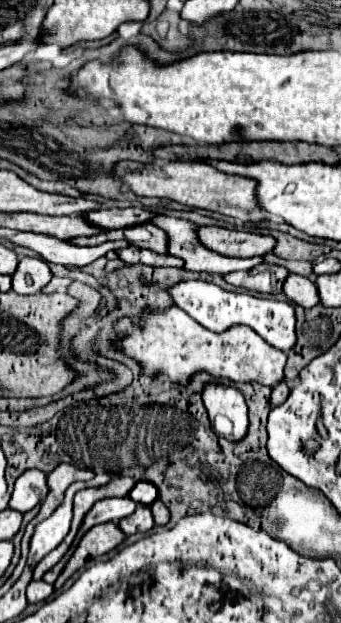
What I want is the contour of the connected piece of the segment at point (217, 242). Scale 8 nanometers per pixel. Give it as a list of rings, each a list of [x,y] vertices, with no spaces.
[[[196,227],[198,241],[220,255],[226,257],[262,257],[274,249],[274,239],[256,233],[228,231],[222,227]]]

